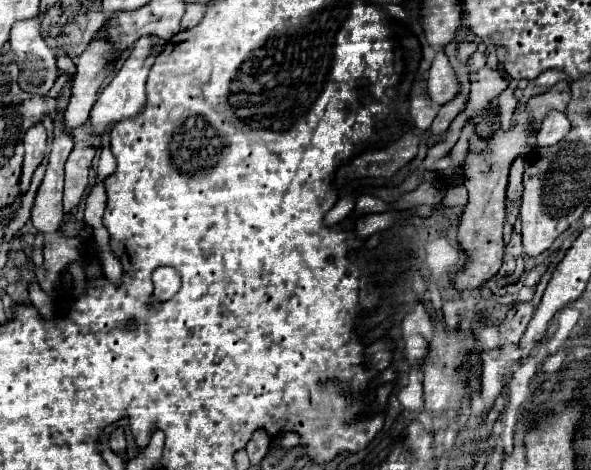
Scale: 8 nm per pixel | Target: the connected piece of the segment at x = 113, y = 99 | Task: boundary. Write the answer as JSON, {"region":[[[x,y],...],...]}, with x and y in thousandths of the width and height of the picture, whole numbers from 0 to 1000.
{"region":[[[250,77],[237,81],[237,85],[227,94],[227,102],[223,102],[220,119],[210,128],[206,145],[196,153],[196,162],[190,166],[190,174],[169,196],[162,221],[156,226],[149,264],[152,264],[152,272],[156,272],[156,281],[159,281],[159,289],[162,289],[166,298],[173,298],[173,289],[176,289],[179,277],[183,277],[183,268],[200,264],[200,260],[206,260],[206,255],[213,255],[213,251],[227,251],[227,247],[240,234],[240,226],[247,221],[244,179],[247,179],[247,166],[250,166],[250,149],[254,149],[254,140],[261,136],[261,119],[254,115],[254,98],[257,98],[257,89],[250,85]]]}

